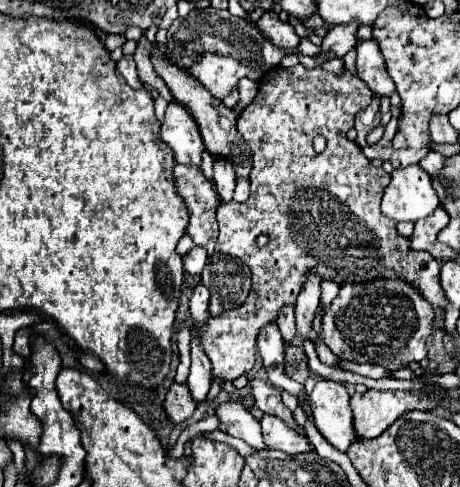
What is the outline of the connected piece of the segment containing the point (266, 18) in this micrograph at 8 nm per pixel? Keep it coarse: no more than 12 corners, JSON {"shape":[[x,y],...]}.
{"shape":[[273,12],[258,20],[266,40],[278,48],[294,50],[300,36],[290,22],[282,22]]}

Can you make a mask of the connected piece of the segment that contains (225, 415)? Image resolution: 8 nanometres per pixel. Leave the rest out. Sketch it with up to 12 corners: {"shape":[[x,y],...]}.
{"shape":[[240,402],[216,408],[220,430],[266,448],[260,420]]}

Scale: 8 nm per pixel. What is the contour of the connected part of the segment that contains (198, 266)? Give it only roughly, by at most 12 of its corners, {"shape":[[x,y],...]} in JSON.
{"shape":[[204,248],[184,254],[184,270],[200,276],[208,262]]}

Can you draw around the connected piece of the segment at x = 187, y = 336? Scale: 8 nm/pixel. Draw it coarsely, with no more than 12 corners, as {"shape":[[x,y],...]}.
{"shape":[[181,324],[175,334],[180,366],[178,382],[186,382],[191,365],[191,330]]}

